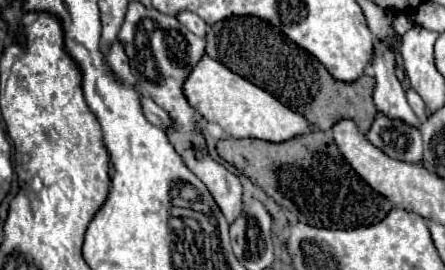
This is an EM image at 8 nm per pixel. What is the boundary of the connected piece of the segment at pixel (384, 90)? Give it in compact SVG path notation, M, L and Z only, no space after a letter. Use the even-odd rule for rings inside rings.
M392 40L388 42L376 42L376 52L372 60L372 72L376 78L376 90L374 90L374 104L378 112L382 112L388 118L396 118L400 122L408 122L408 126L420 126L420 118L412 112L412 108L406 102L404 88L400 86L396 72L394 72L394 48Z

